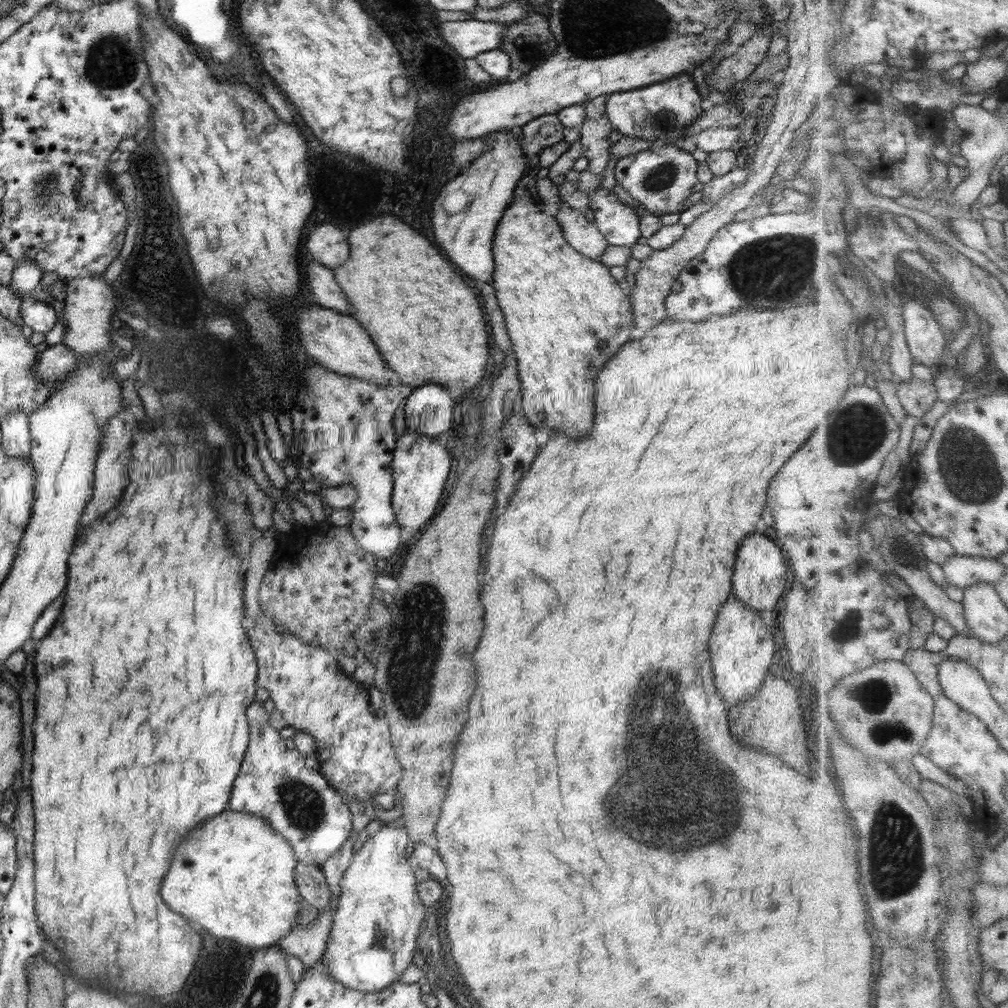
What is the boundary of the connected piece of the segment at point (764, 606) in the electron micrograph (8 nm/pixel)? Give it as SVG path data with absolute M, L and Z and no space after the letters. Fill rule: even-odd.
M755 532L740 544L740 550L736 556L738 560L736 560L734 576L732 576L732 597L737 598L744 606L752 610L773 611L776 602L784 596L790 581L788 563L784 561L782 549L764 533Z

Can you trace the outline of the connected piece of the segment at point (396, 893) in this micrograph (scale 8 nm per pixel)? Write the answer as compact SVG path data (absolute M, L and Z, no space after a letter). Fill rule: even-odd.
M384 823L374 836L368 837L362 847L353 853L353 859L343 874L341 880L341 895L338 899L337 911L333 914L333 927L331 928L329 939L326 943L322 961L326 963L328 974L334 978L334 980L337 980L352 990L360 990L371 995L377 995L377 993L381 993L384 988L388 988L391 984L400 981L400 976L404 974L404 970L412 964L414 949L419 946L416 943L416 938L418 938L418 934L420 934L420 924L427 908L425 908L418 896L418 880L414 877L416 866L413 860L406 855L406 848L408 848L408 842L410 841L405 827L399 827L398 825L393 825L393 823Z

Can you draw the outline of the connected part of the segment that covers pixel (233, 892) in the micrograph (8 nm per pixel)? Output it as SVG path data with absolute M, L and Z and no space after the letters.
M228 808L182 839L160 896L170 910L214 938L228 938L251 949L272 947L297 924L302 902L294 882L297 862L290 843L267 820Z

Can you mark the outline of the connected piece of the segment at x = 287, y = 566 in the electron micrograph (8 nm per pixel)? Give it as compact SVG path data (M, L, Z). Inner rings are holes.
M349 525L343 526L334 534L316 534L316 540L310 538L285 538L279 533L279 546L274 553L271 565L260 586L258 594L260 608L266 616L274 619L278 627L284 628L285 634L297 636L306 644L321 646L334 653L336 648L343 648L344 642L362 625L367 610L375 600L372 587L377 574L374 572L377 558L359 546Z

